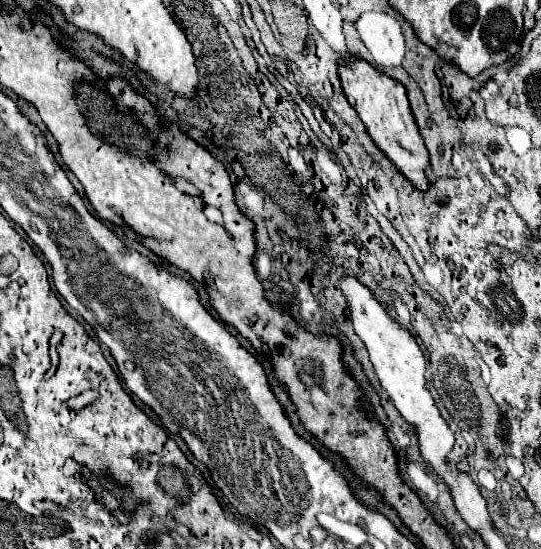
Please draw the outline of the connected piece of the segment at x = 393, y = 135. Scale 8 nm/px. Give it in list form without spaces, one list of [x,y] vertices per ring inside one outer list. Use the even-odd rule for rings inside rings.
[[[352,57],[352,61],[354,63],[338,61],[338,75],[340,75],[342,91],[348,99],[348,103],[356,109],[356,113],[364,121],[370,137],[388,155],[388,159],[396,165],[396,169],[418,189],[422,189],[422,191],[428,189],[428,177],[426,177],[426,169],[430,167],[428,151],[424,147],[422,135],[418,133],[418,125],[410,111],[404,85],[400,81],[388,77],[386,73],[374,69],[364,59]]]

